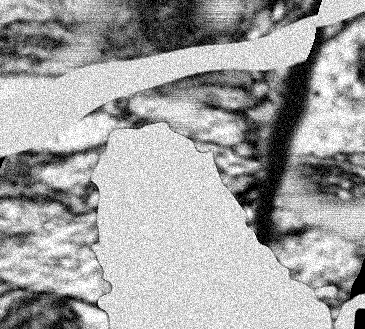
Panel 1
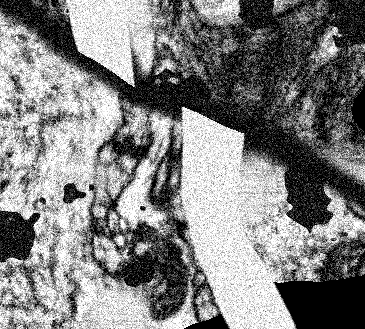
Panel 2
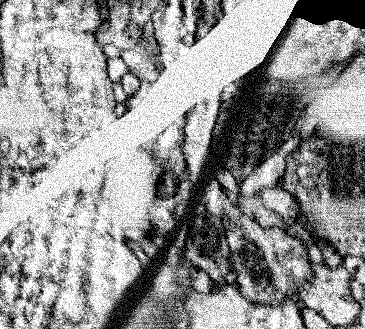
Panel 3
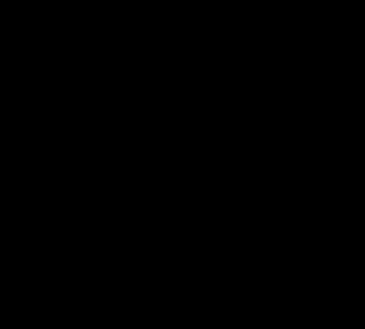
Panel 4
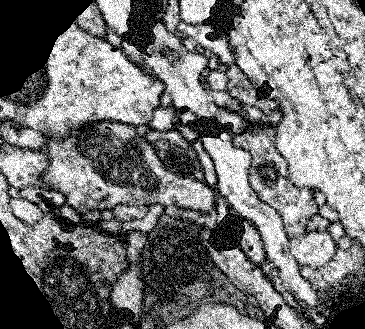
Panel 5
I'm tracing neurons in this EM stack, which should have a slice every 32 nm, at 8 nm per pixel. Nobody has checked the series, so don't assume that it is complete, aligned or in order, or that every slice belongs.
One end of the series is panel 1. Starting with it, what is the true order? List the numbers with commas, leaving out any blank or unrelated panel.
1, 2, 3, 5

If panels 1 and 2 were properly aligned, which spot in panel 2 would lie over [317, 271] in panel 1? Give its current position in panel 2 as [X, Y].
[80, 299]

